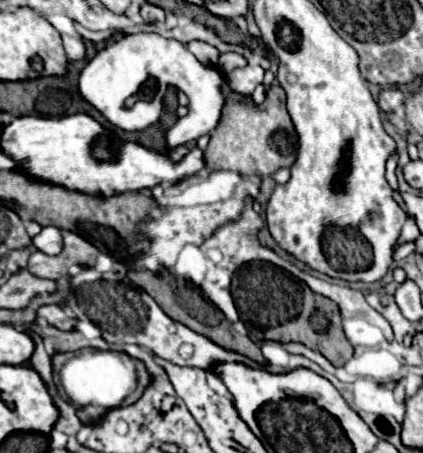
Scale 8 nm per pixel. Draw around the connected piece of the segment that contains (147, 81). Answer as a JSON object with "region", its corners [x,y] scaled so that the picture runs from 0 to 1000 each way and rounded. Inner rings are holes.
{"region":[[[326,73],[293,77],[288,86],[251,99],[227,117],[217,135],[189,161],[189,205],[217,227],[265,276],[293,289],[331,289],[378,263],[385,219],[397,192],[416,192],[440,205],[449,219],[449,245],[423,263],[421,280],[397,298],[395,320],[421,325],[444,311],[463,311],[478,298],[506,289],[525,263],[530,236],[530,166],[506,143],[473,139],[435,95],[416,86],[392,86],[374,73]],[[345,192],[345,219],[322,219],[312,236],[298,236],[293,223],[312,210],[326,210]]]}

